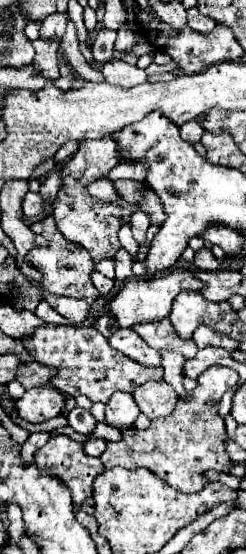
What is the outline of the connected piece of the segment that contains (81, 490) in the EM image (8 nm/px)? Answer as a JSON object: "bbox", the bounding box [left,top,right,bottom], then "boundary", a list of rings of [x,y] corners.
{"bbox":[34,435,103,507],"boundary":[[[67,435],[50,437],[36,452],[34,462],[39,470],[53,471],[53,475],[71,489],[75,507],[93,495],[93,479],[103,471],[101,461],[85,455],[81,443],[69,439]]]}

